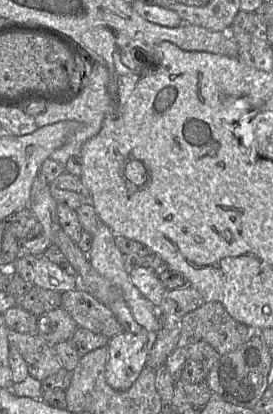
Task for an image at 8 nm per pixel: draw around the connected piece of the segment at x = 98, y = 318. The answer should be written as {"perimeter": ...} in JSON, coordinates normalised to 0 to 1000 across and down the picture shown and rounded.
{"perimeter":[[[311,700],[231,705],[223,742],[264,763],[286,790],[399,819],[454,800],[403,744]]]}

